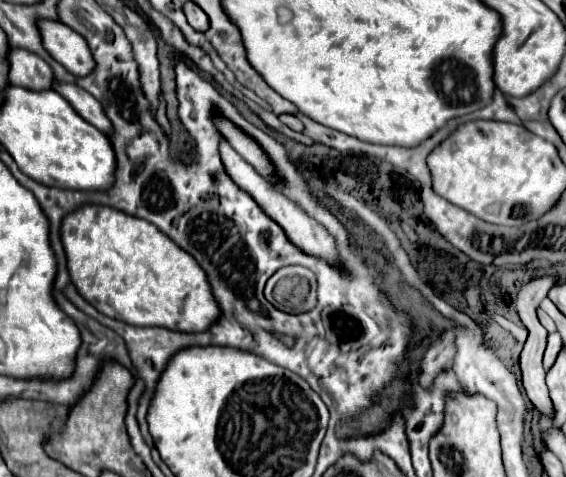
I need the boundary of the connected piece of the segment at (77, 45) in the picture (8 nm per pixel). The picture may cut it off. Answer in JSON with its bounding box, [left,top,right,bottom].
[40,22,96,78]

